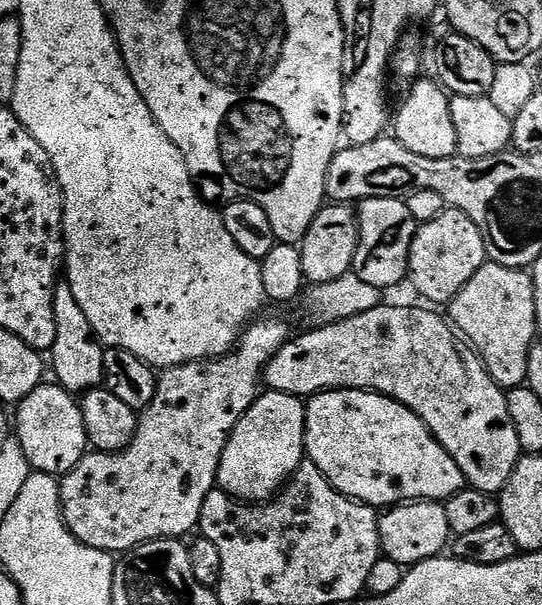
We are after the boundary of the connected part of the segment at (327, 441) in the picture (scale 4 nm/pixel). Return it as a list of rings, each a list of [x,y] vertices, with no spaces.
[[[334,388],[331,392],[318,392],[316,396],[310,397],[306,401],[307,409],[307,447],[306,455],[317,465],[318,468],[325,474],[327,481],[332,484],[338,492],[345,493],[351,499],[359,501],[360,504],[370,504],[376,510],[386,509],[388,506],[410,502],[412,500],[438,500],[446,502],[446,500],[463,491],[465,481],[463,472],[457,466],[457,462],[453,462],[453,458],[445,451],[438,442],[435,441],[435,436],[427,428],[427,424],[417,414],[413,414],[413,410],[409,410],[401,402],[397,402],[388,396],[382,396],[379,392],[363,392],[360,388]]]

